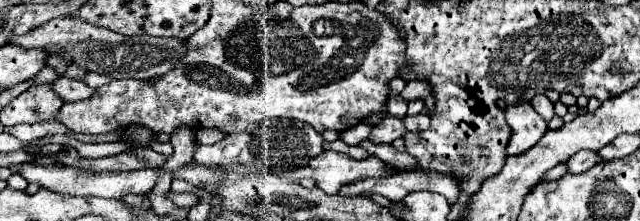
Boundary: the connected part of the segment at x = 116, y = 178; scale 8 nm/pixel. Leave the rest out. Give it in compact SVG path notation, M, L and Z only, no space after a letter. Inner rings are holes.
M22 163L22 177L28 183L36 183L40 187L52 189L52 191L62 191L62 193L70 193L70 195L92 195L92 197L102 197L102 199L118 199L124 195L148 195L154 185L158 183L160 177L160 169L142 169L142 171L134 171L134 173L80 173L74 167L66 167L66 165L30 165L30 163Z

